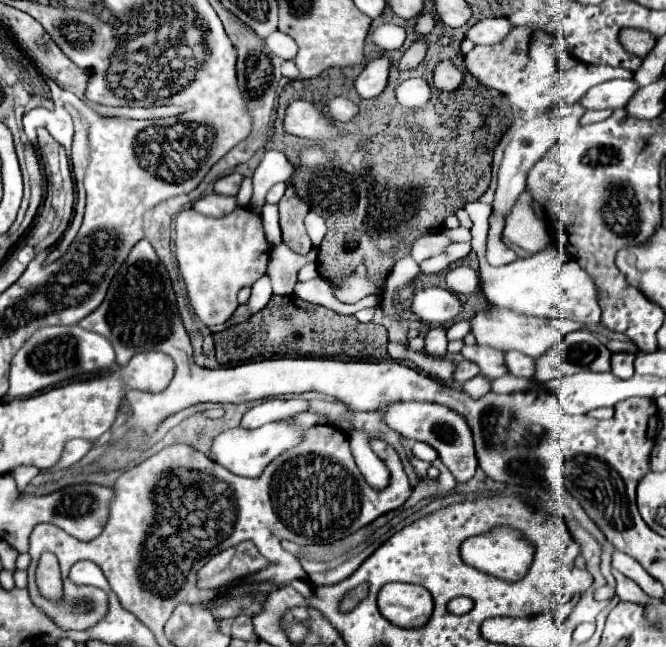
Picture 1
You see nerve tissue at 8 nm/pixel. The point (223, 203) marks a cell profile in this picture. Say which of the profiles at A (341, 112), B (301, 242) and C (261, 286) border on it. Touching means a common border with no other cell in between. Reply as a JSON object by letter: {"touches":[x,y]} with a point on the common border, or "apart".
{"A":"apart","B":"apart","C":"apart"}

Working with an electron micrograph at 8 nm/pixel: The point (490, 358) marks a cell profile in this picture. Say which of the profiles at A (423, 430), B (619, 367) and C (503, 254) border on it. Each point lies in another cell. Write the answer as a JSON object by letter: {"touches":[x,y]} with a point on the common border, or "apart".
{"A":"apart","B":"apart","C":"apart"}

